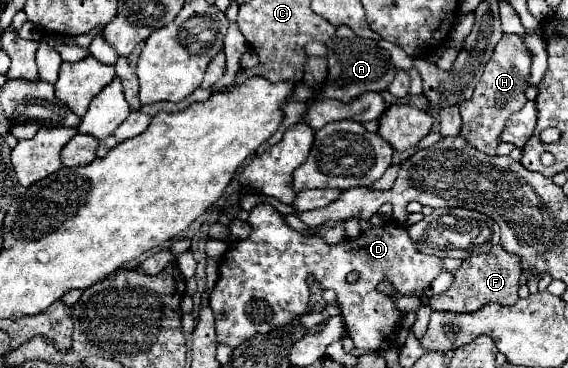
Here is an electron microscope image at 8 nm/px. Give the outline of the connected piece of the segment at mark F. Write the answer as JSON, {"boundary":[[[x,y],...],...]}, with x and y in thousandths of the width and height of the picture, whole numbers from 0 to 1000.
{"boundary":[[[871,666],[861,688],[829,693],[826,704],[819,704],[812,731],[801,736],[801,758],[794,780],[783,796],[762,802],[755,813],[755,829],[766,845],[790,845],[790,851],[833,851],[857,823],[903,829],[914,813],[910,785],[914,785],[915,758],[914,704],[907,704],[907,693],[893,698],[893,682],[882,666]]]}

